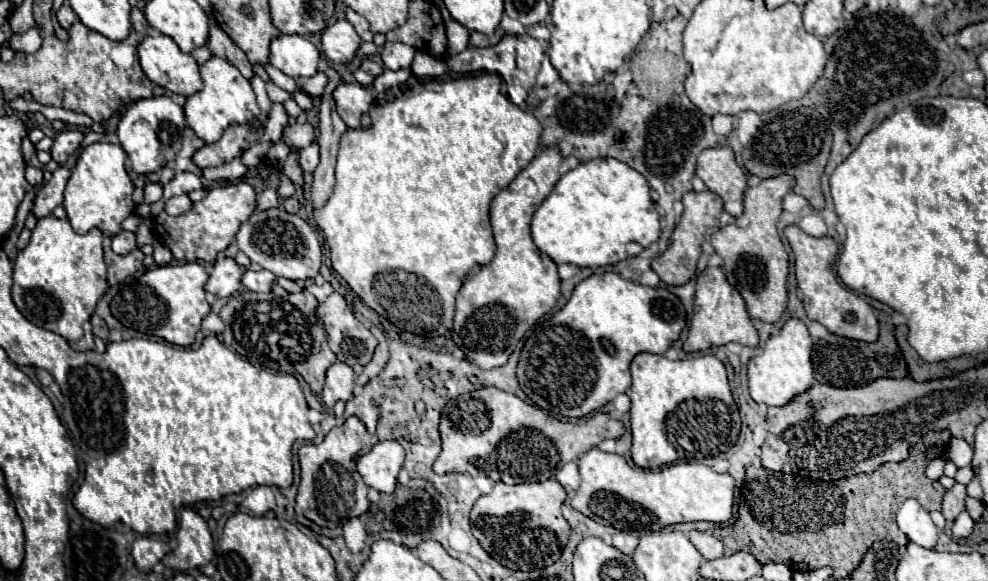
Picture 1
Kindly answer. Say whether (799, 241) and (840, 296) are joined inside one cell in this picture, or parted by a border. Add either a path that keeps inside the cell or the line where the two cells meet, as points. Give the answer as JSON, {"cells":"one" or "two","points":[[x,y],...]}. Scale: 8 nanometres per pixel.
{"cells":"one","points":[[814,272]]}

